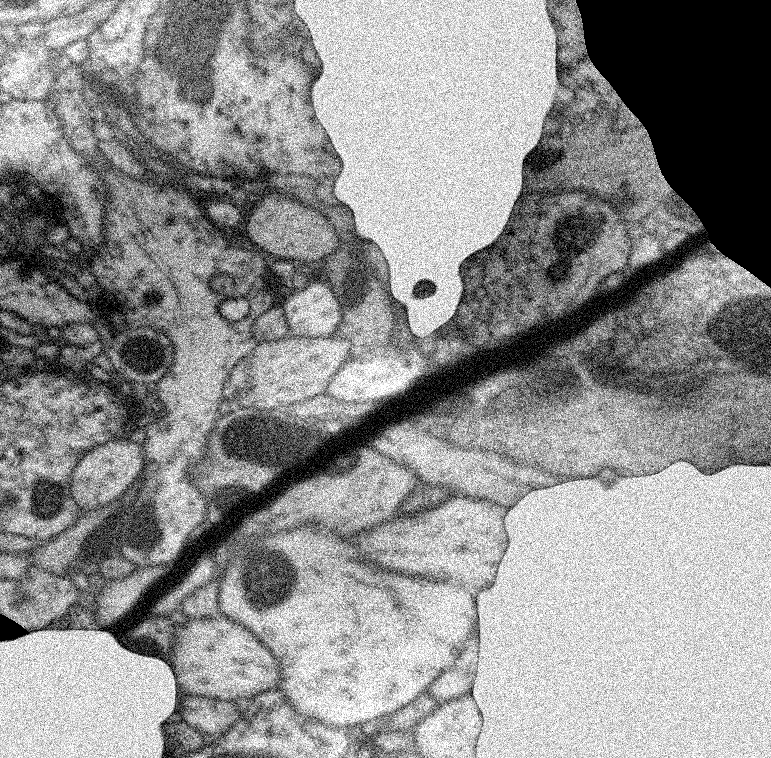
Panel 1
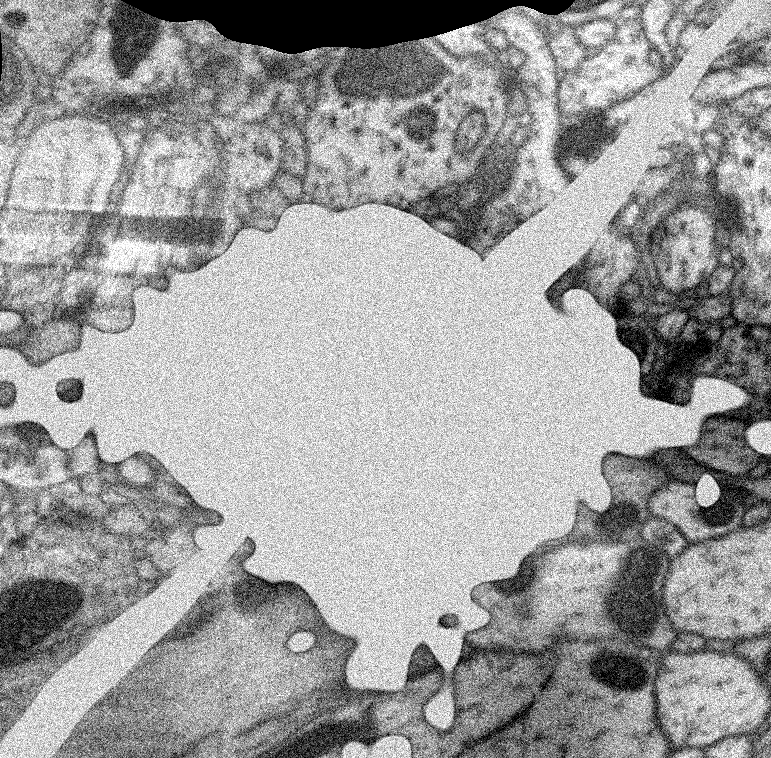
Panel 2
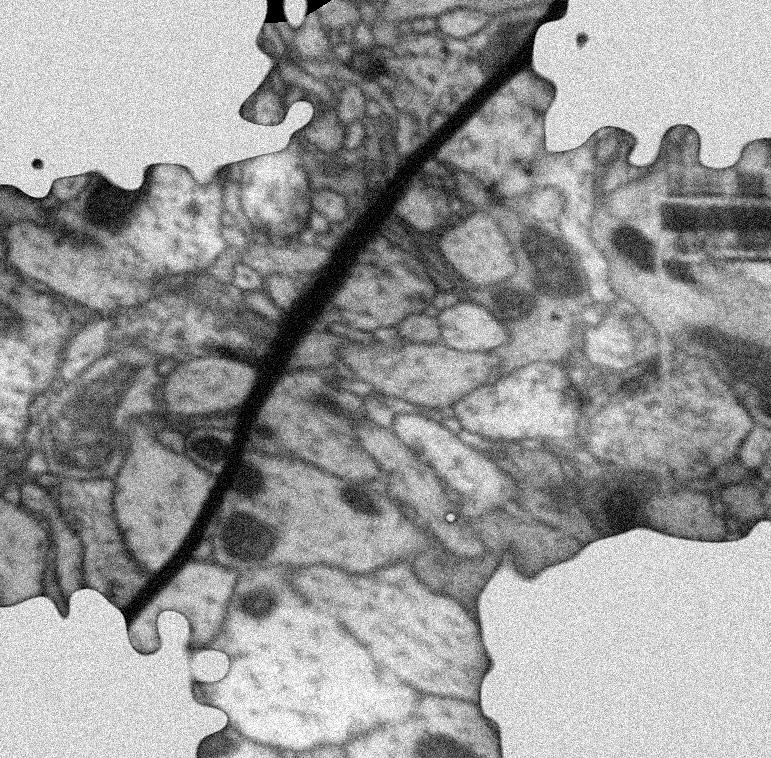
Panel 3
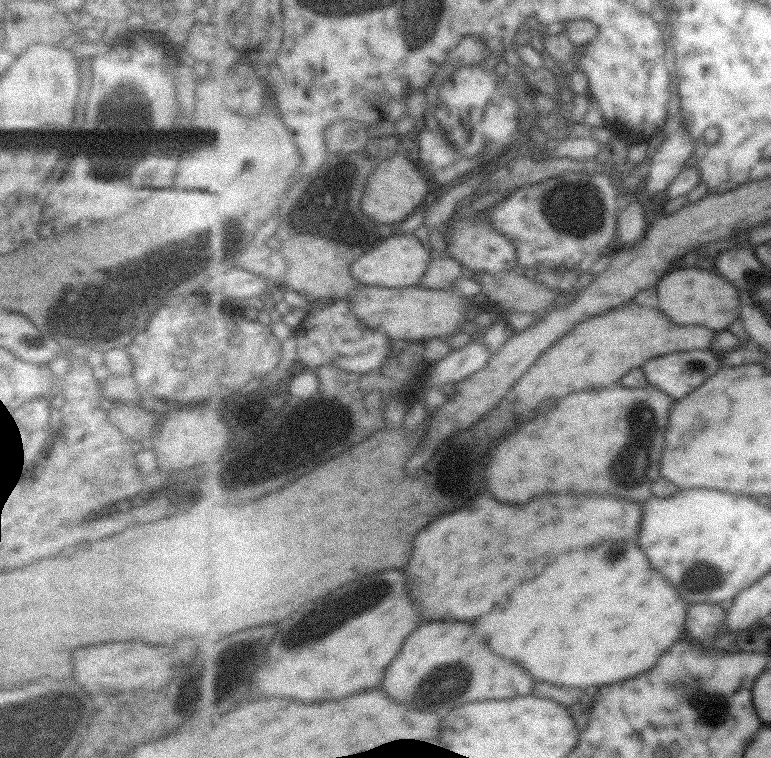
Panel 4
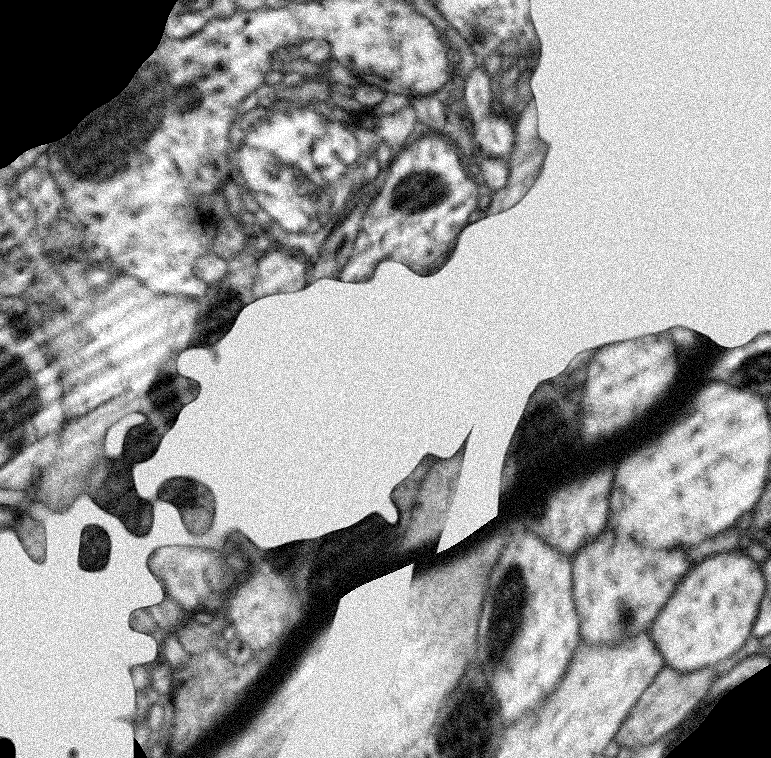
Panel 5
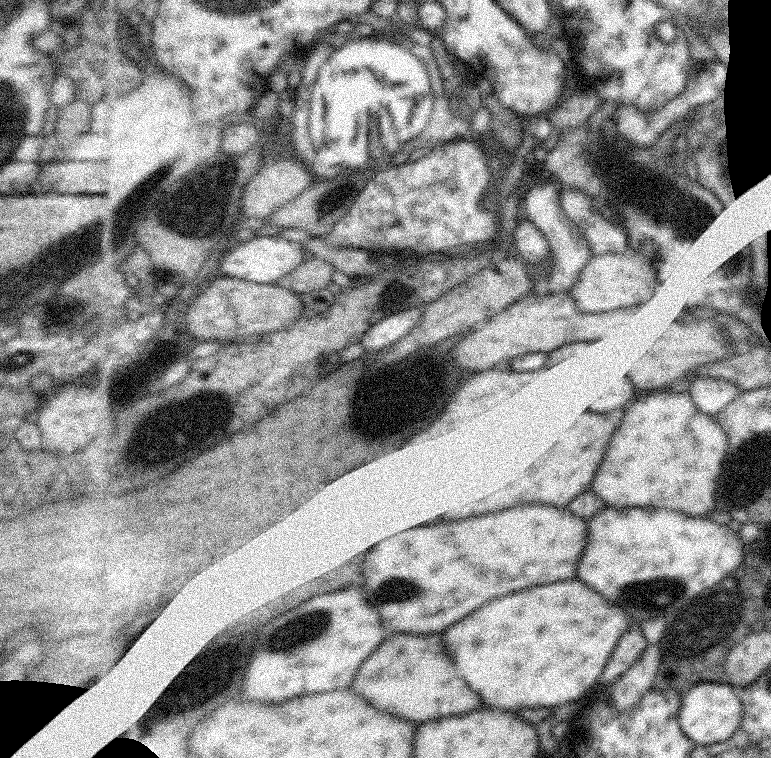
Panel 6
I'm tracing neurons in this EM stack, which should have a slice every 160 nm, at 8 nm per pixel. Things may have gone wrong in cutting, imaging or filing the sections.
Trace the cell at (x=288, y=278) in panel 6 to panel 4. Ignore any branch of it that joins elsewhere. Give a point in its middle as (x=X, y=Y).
(x=442, y=274)

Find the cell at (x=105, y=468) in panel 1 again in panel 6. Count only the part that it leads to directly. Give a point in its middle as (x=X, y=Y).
(x=612, y=283)

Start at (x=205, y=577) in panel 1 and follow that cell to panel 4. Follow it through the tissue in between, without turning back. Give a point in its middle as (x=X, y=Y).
(x=749, y=416)

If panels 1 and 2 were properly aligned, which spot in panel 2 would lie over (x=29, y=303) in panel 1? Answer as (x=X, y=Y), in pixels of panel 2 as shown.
(x=701, y=259)

